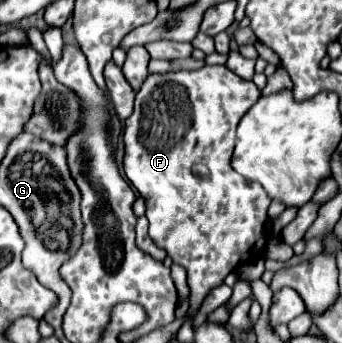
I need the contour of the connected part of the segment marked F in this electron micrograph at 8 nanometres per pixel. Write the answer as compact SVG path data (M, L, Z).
M226 66L150 74L136 94L134 112L124 120L124 174L146 200L150 238L168 252L174 264L184 266L188 272L192 290L188 314L194 314L208 292L214 286L220 286L238 264L258 260L266 250L268 206L272 200L258 182L246 180L230 166L236 146L236 126L258 96L260 90L254 82L234 76Z

